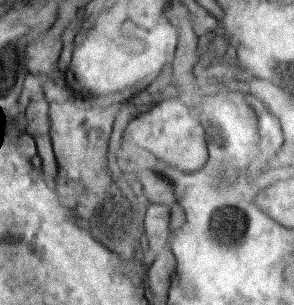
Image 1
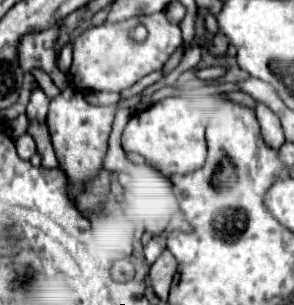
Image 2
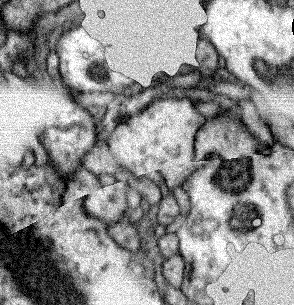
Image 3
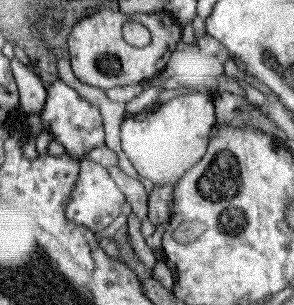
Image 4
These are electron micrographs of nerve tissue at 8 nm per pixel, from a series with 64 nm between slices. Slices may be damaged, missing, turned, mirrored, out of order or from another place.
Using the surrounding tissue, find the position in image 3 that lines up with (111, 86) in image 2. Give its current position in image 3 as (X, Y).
(99, 90)

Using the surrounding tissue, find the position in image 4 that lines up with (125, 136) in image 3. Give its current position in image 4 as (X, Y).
(137, 132)

